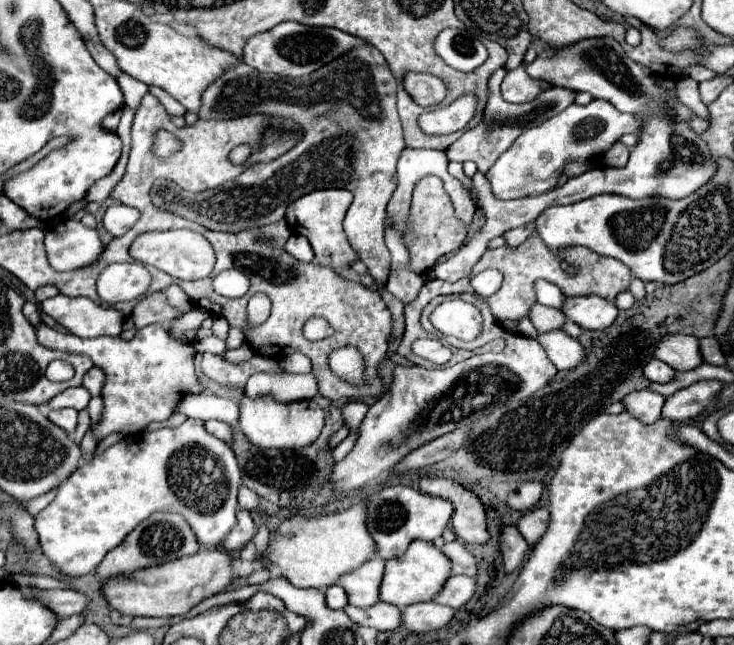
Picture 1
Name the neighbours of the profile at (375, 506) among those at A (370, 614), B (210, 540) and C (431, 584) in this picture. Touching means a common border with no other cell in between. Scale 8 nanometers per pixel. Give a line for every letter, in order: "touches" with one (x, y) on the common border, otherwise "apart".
A: apart
B: apart
C: touches (408, 547)

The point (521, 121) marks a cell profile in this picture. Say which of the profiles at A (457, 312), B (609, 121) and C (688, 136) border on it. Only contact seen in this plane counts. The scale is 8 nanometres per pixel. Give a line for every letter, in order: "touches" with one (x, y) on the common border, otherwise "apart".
A: apart
B: touches (524, 131)
C: touches (564, 88)

